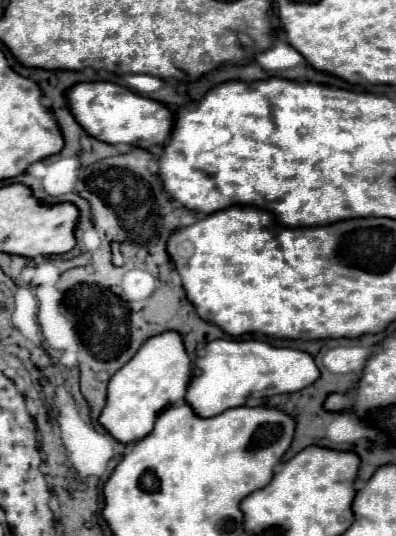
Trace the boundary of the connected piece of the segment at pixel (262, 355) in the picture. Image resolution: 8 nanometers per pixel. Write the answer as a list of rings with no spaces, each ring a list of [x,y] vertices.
[[[215,339],[205,347],[205,355],[193,359],[193,365],[199,369],[199,377],[191,379],[185,401],[201,417],[213,417],[225,409],[241,407],[247,401],[257,401],[275,393],[295,393],[313,385],[321,377],[309,353],[289,347],[273,347],[253,339]]]

